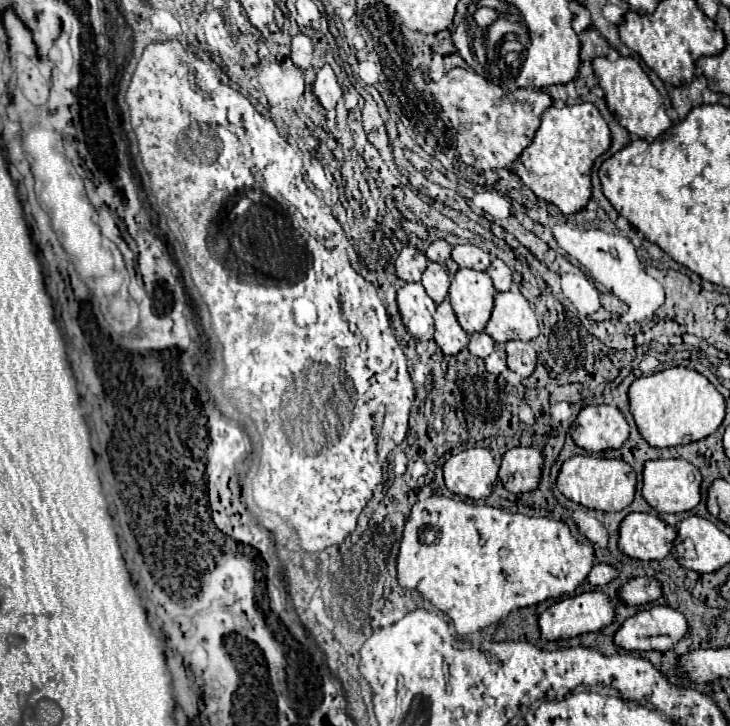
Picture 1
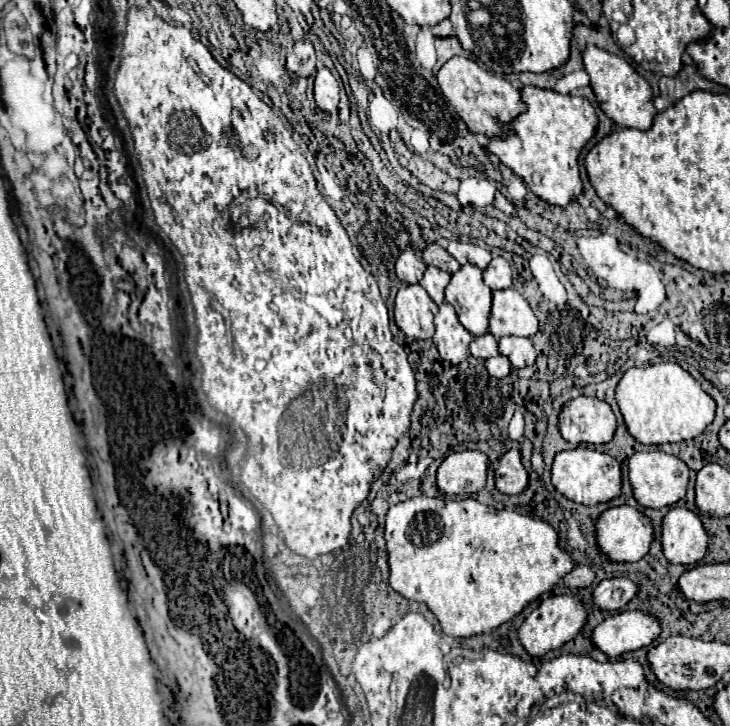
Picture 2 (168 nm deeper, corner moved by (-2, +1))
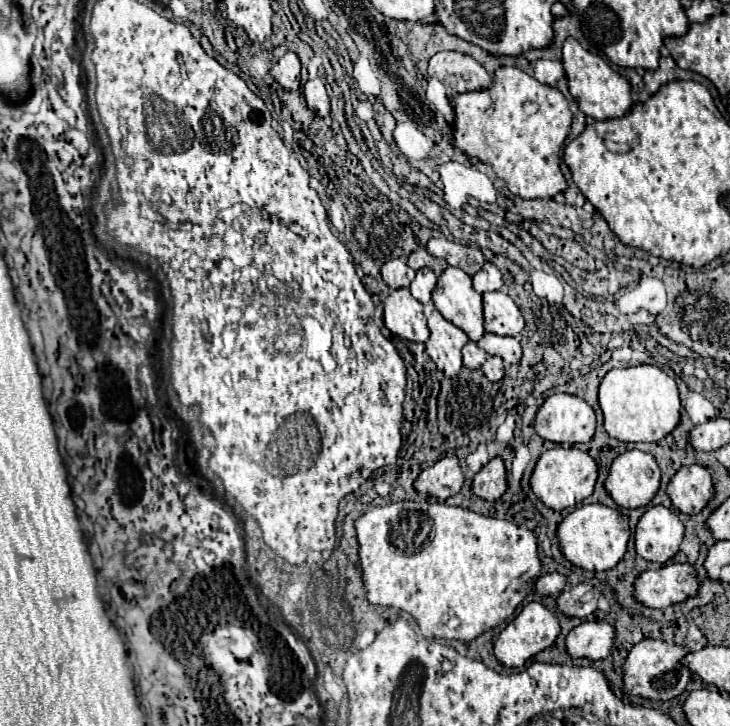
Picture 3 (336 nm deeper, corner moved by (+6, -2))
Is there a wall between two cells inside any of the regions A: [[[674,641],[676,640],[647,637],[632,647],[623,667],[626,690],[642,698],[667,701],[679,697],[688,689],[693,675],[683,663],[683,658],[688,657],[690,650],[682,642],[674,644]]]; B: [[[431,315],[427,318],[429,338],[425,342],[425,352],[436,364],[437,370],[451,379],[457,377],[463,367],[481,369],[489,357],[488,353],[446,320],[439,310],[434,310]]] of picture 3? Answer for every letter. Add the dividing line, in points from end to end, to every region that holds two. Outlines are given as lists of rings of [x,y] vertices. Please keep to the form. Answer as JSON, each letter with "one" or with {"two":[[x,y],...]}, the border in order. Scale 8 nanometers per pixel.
{"A":"one","B":{"two":[[468,338],[461,348],[463,366]]}}

